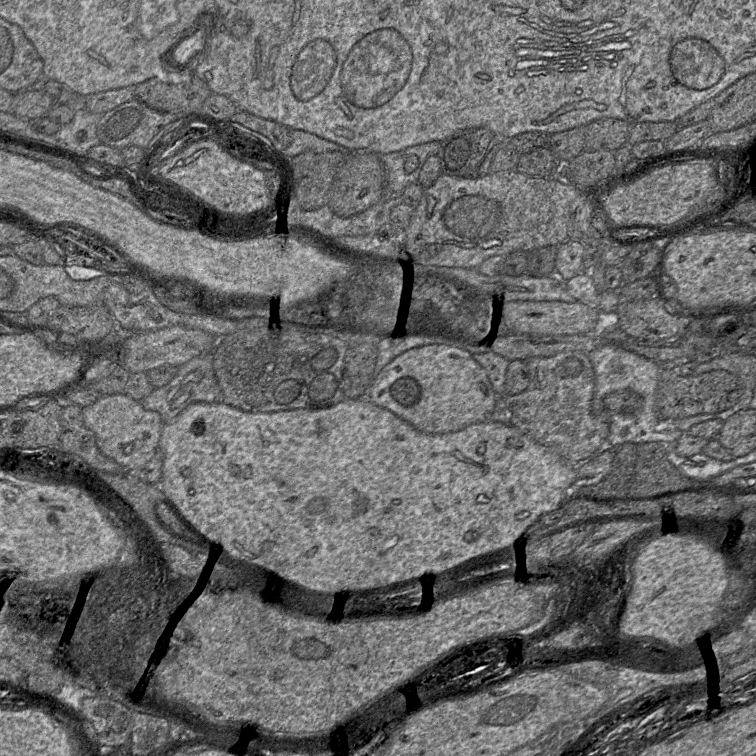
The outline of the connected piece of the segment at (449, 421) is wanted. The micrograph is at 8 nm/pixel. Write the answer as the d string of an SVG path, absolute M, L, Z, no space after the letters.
M431 344L408 350L385 366L376 377L366 399L391 411L420 432L445 434L490 421L497 397L485 369L469 352L445 344Z

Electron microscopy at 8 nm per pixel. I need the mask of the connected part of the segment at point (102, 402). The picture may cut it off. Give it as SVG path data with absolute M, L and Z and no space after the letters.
M101 395L94 404L82 409L85 427L95 434L101 453L114 460L127 472L139 473L159 450L163 429L160 414L145 410L141 403L131 396Z

